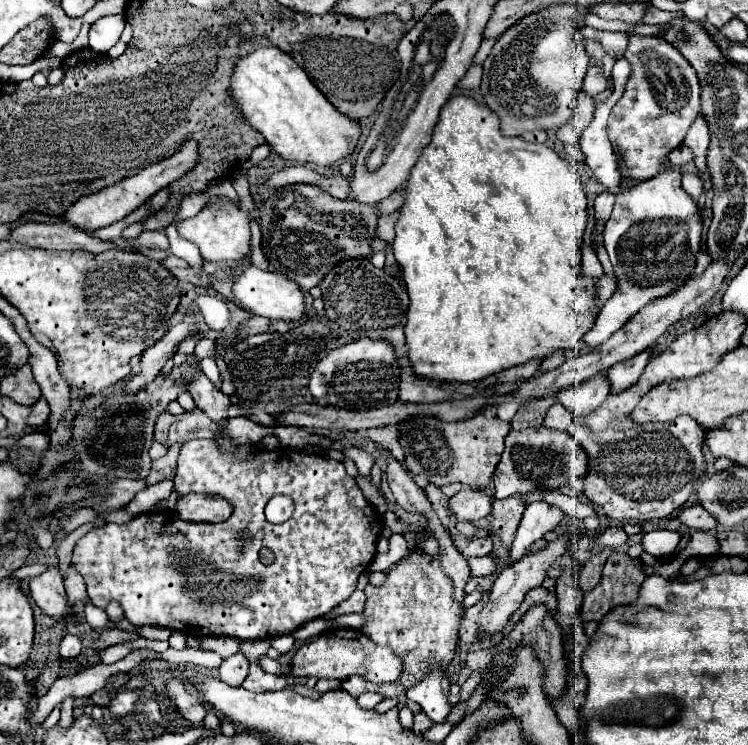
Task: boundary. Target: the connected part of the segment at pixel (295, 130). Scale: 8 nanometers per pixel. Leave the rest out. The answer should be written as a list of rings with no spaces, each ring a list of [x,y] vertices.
[[[274,45],[256,47],[248,55],[234,57],[228,93],[246,123],[260,131],[272,151],[288,161],[310,161],[322,167],[334,167],[348,157],[358,143],[360,125],[338,113],[298,63]]]

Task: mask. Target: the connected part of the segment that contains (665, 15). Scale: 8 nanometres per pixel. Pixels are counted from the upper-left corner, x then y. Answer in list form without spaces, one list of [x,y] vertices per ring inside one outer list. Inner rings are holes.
[[[650,5],[650,7],[646,9],[642,21],[644,21],[646,25],[664,25],[664,23],[672,21],[674,15],[676,15],[676,11],[674,11],[674,13],[670,13],[670,11],[660,11],[660,9],[656,9],[656,7]]]

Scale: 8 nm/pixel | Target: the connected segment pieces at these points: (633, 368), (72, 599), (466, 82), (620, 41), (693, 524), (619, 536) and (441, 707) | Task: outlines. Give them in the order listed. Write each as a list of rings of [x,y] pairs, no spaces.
[[[650,347],[644,353],[638,353],[636,357],[630,357],[628,361],[612,365],[612,369],[608,369],[608,379],[612,383],[612,393],[620,393],[626,387],[634,385],[638,381],[638,377],[642,375],[644,367],[648,365],[652,353],[654,353],[654,347]]]
[[[68,565],[68,569],[66,569],[64,587],[66,587],[66,601],[68,601],[68,607],[74,607],[80,599],[86,599],[86,585],[84,585],[84,579],[76,573],[76,567],[74,567],[74,565]]]
[[[481,64],[473,65],[466,75],[459,81],[457,87],[463,90],[472,90],[477,88],[482,80],[483,67]]]
[[[585,25],[582,27],[582,33],[585,39],[596,39],[604,45],[604,51],[610,53],[614,59],[622,59],[624,51],[628,47],[628,33],[626,32],[609,32],[597,30]]]
[[[692,505],[692,507],[686,507],[678,513],[678,519],[684,527],[692,529],[692,531],[712,531],[718,527],[716,519],[704,511],[700,505]]]
[[[610,527],[598,537],[598,543],[602,543],[604,547],[610,547],[610,549],[622,547],[626,541],[628,541],[628,535],[622,527]]]
[[[432,665],[426,669],[420,683],[408,689],[406,697],[410,701],[416,701],[434,723],[444,723],[450,713],[448,687],[450,679],[446,677],[446,671],[440,665]]]

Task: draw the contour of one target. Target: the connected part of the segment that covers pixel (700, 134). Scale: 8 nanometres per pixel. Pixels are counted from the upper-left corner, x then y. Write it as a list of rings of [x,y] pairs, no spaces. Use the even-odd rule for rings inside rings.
[[[702,117],[696,119],[696,123],[692,123],[686,139],[684,139],[684,145],[690,147],[690,151],[694,153],[694,167],[704,173],[706,171],[706,149],[708,149],[708,143],[710,143],[710,133],[708,133],[708,125]]]

